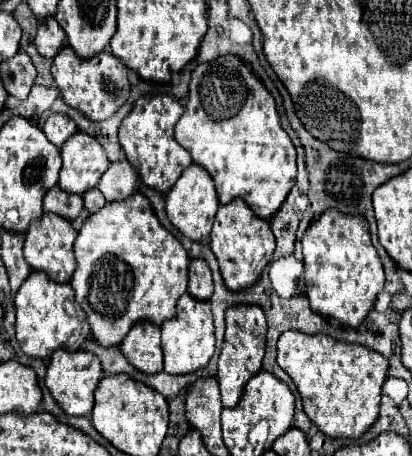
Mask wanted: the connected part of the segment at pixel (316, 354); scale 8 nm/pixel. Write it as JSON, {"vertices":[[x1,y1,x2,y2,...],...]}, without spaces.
{"vertices":[[286,330,278,340,278,364,294,380,306,416,330,438,360,438,378,418,380,392,388,360,360,344,346,344,326,334]]}

